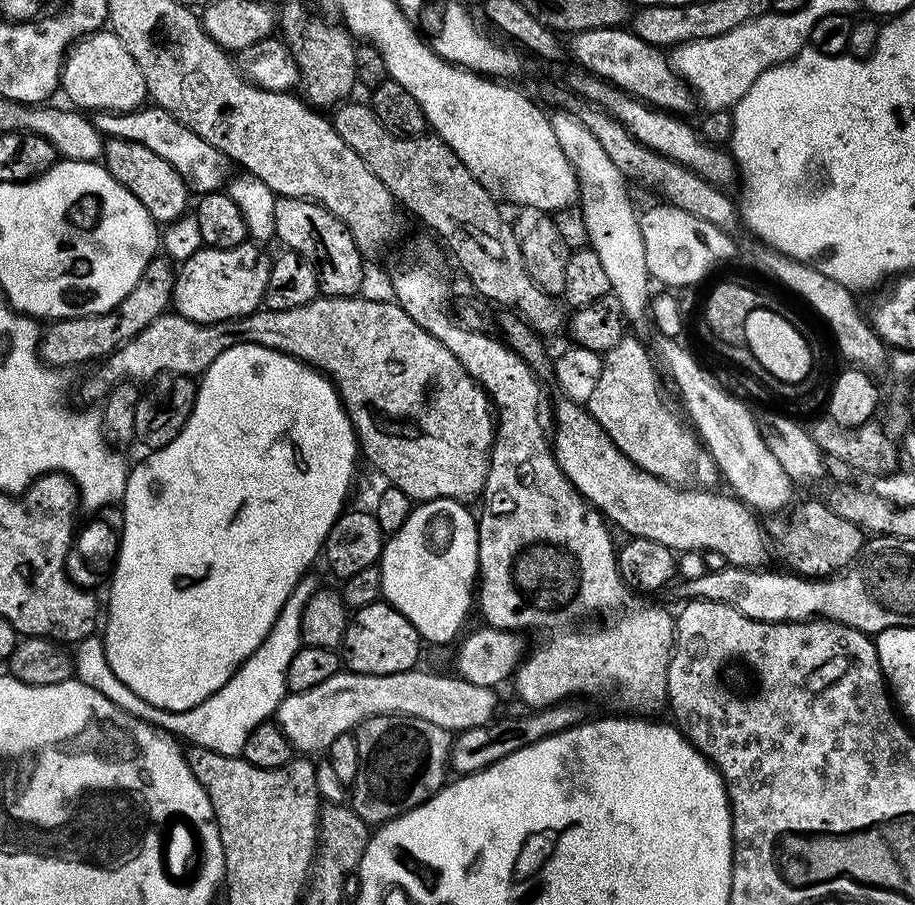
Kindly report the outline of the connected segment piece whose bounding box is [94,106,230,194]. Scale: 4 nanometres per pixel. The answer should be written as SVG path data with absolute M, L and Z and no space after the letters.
M141 106L135 108L133 112L97 111L94 123L104 138L129 140L138 142L142 146L150 146L150 150L154 150L158 158L166 158L166 162L170 162L170 166L174 166L174 170L182 174L182 178L193 193L203 194L223 189L229 179L227 178L230 167L228 157L223 156L214 146L210 146L210 142L194 134L194 130L180 124L178 118L174 118L165 108Z

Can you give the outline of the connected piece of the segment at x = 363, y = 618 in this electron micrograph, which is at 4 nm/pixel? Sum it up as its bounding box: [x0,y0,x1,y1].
[342,602,422,674]

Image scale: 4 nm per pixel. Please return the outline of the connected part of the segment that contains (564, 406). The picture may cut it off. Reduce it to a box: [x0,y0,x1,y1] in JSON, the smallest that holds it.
[551,398,770,568]

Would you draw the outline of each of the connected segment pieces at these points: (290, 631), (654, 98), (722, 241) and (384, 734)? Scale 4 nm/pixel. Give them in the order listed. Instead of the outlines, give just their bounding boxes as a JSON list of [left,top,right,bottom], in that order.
[[75,574,322,756],[566,27,694,114],[639,207,733,289],[350,716,453,826]]

